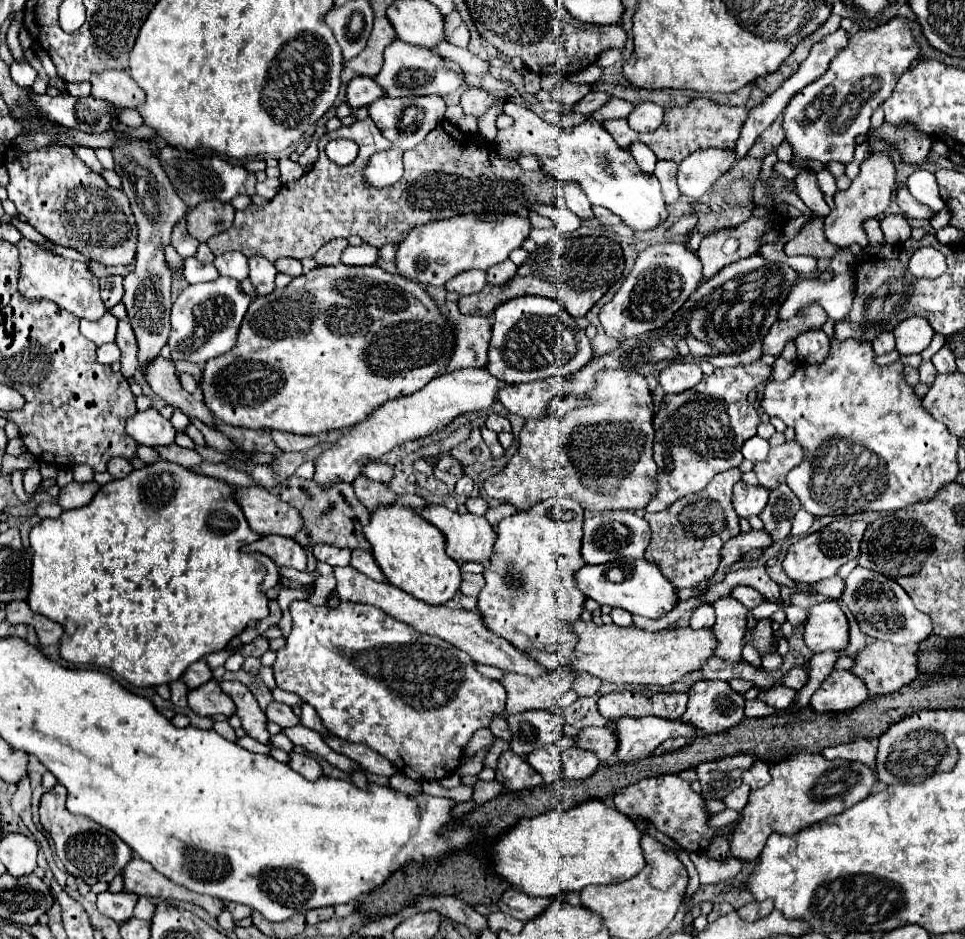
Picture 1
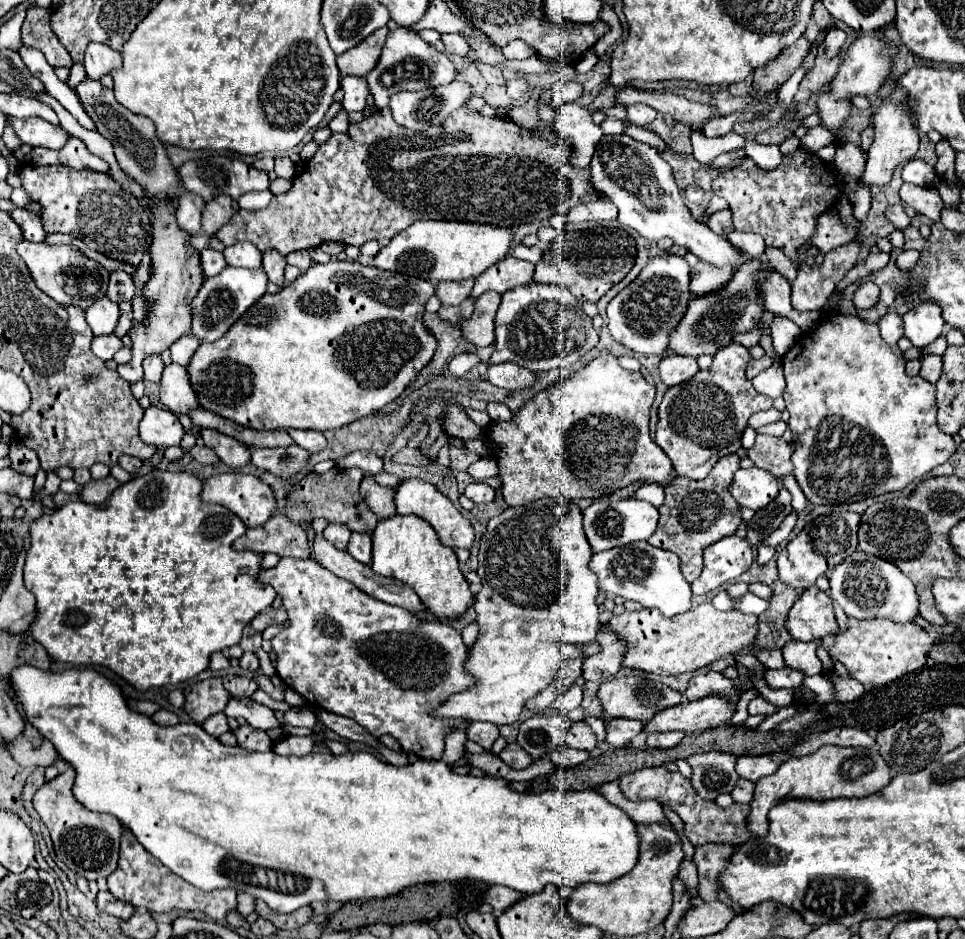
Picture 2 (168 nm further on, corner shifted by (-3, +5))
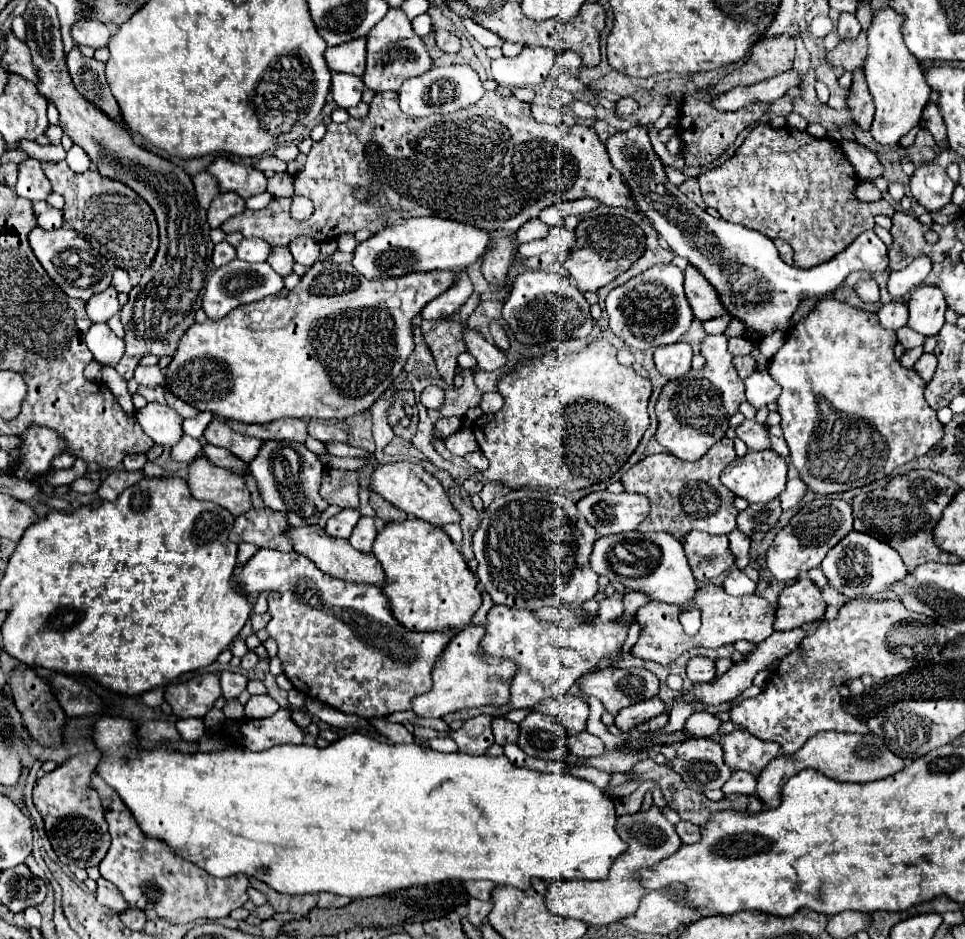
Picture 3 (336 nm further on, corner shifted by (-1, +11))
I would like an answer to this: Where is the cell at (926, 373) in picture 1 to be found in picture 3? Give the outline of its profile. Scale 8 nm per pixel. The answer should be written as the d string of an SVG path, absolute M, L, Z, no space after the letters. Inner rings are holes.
M922 354L922 358L914 364L914 370L924 382L930 382L930 378L934 376L934 370L936 370L934 354Z

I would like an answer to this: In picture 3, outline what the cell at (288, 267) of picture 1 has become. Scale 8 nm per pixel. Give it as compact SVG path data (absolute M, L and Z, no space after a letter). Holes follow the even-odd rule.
M308 236L296 238L288 248L290 248L294 260L298 264L304 264L304 266L312 266L320 256L320 244L314 238L308 238Z

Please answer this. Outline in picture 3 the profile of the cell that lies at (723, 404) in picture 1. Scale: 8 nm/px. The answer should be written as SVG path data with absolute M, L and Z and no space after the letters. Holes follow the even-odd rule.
M706 336L700 352L706 358L704 370L690 370L682 378L668 382L656 402L656 440L670 454L688 462L702 458L712 444L724 438L724 432L728 430L728 416L736 414L740 402L746 398L746 386L734 370L732 354L726 348L726 336Z

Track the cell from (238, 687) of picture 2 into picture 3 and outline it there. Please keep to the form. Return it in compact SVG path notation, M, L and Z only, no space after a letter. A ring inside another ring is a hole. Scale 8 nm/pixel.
M224 670L220 674L220 684L222 684L222 694L226 700L232 700L236 698L242 690L246 690L246 682L248 678L238 674L238 672L230 672L230 670Z

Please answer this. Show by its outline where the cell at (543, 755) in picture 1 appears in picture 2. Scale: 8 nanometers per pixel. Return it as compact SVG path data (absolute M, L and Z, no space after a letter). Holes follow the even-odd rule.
M566 744L556 748L554 752L548 754L548 758L558 766L558 768L570 768L570 766L578 766L584 760L588 760L588 752L580 752L580 750L572 750Z

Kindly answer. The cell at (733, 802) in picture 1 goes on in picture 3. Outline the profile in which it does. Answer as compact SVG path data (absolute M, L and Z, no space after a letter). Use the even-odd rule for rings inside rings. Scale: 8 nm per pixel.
M732 772L732 778L722 786L726 796L730 794L756 794L756 778L748 772Z

